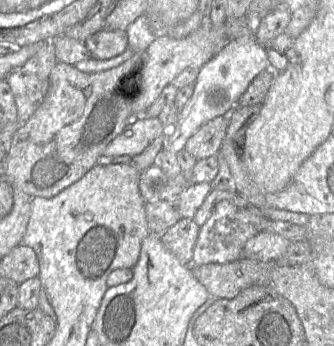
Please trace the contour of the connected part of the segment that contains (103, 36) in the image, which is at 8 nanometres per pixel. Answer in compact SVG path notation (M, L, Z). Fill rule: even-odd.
M102 29L89 36L84 44L92 58L107 60L120 55L127 49L128 35L125 30Z

